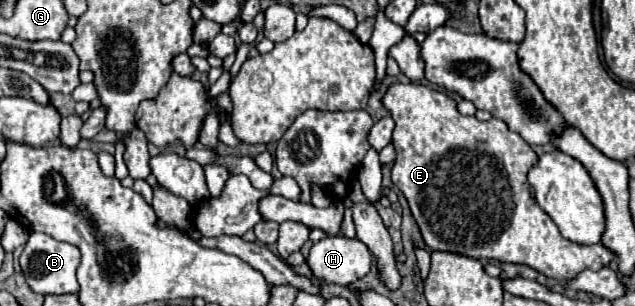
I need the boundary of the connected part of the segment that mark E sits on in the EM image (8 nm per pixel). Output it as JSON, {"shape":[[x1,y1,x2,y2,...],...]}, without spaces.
{"shape":[[415,82,391,84,381,102,395,120,393,146,397,158,391,172,393,184,405,194,423,240,431,250,449,250,479,260,525,264,555,280,571,280,583,270,601,270,617,260,615,252,603,244,577,244,561,236,555,222,539,208,527,182,527,170,535,164,537,154,519,134,511,132,503,120,491,118,489,122,481,122,475,116,463,116,457,110,457,102,445,92]]}

